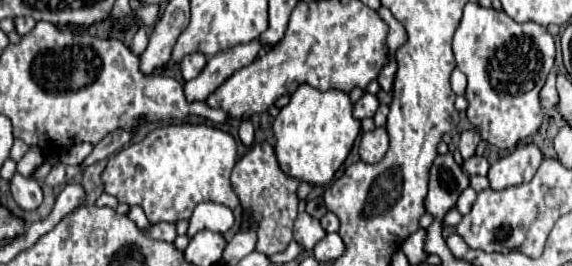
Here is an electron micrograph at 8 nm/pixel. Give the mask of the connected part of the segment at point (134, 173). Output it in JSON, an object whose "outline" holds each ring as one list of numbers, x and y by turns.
{"outline":[[193,123,165,125,109,157,107,167,101,173,101,181,105,191,117,197,119,203,141,207,149,223,177,223,181,219,189,219,195,205,201,201,221,203,229,209,239,205,239,197,229,181,235,161,237,143,229,133]]}

